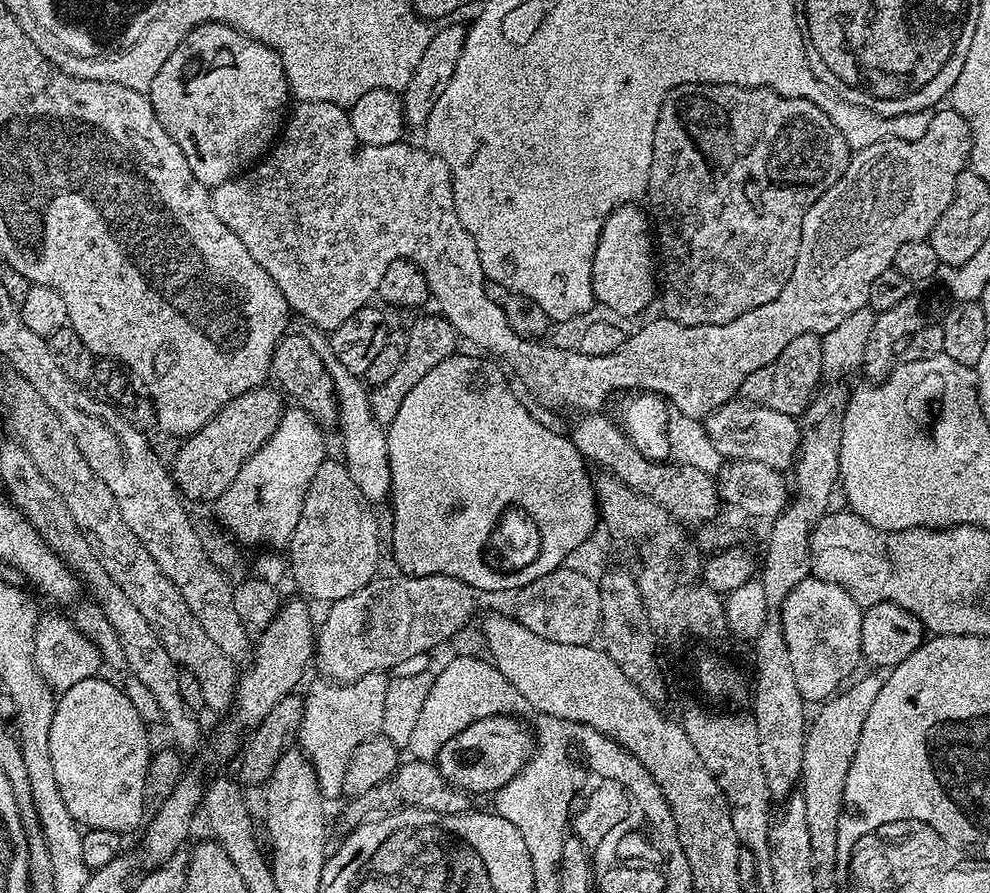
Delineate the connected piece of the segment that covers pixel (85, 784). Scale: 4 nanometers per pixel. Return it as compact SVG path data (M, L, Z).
M99 675L91 676L59 693L54 722L50 722L50 762L54 765L54 778L58 782L62 802L66 802L66 810L70 810L77 824L85 829L127 834L136 827L139 829L146 820L142 786L146 786L150 755L148 732L135 702L118 685L100 679Z

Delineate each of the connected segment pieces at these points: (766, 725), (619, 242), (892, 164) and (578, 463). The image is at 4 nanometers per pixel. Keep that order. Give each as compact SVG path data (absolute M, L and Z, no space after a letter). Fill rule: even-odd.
M768 619L762 630L758 630L756 639L751 641L750 648L752 664L756 667L756 701L750 708L758 726L762 770L766 770L766 786L770 786L770 794L774 798L787 798L800 783L806 701L798 694L798 681L794 678L794 666L790 666L790 650L779 619Z
M639 203L624 204L606 218L594 252L592 294L597 305L605 304L620 316L636 316L657 299L658 260L649 245L647 214Z
M301 100L295 106L297 108L291 109L290 115L287 117L267 159L247 169L243 174L233 176L225 184L211 189L214 214L218 214L218 218L222 218L222 226L226 226L226 230L238 234L238 239L241 240L242 246L246 246L246 250L250 250L254 262L258 262L258 266L262 266L262 270L266 270L266 274L270 274L270 278L274 278L274 282L278 282L278 290L282 290L289 309L295 315L297 312L302 319L309 320L316 327L316 330L330 334L335 328L342 326L342 322L346 322L346 318L350 318L350 314L367 308L373 303L374 297L380 291L382 274L386 274L386 266L390 266L390 262L409 260L422 270L428 283L429 297L434 301L434 304L436 300L437 306L440 307L437 308L439 315L446 317L451 322L461 341L469 340L470 343L477 344L481 348L477 349L489 357L501 356L510 372L510 367L512 367L513 373L511 372L511 375L513 377L516 375L536 395L538 403L545 404L548 408L565 408L566 411L572 412L571 414L599 412L604 408L603 404L615 392L629 391L628 393L631 393L633 390L663 396L669 405L678 406L678 410L682 414L690 414L697 418L705 418L728 401L735 401L742 382L746 382L746 377L754 374L754 370L762 370L762 366L772 364L774 358L778 358L778 354L782 354L782 350L786 350L788 343L793 338L798 338L798 334L814 334L823 337L825 332L834 330L834 326L838 326L843 320L850 318L850 314L854 314L854 310L869 307L870 286L877 280L878 274L893 267L895 254L898 253L898 250L906 242L918 242L931 237L938 218L942 218L942 214L946 214L946 206L950 206L950 202L954 198L954 186L958 186L958 174L962 174L969 167L972 154L970 126L966 122L966 118L962 118L962 114L955 112L951 106L944 106L932 112L930 130L926 130L926 134L922 134L922 138L883 140L882 142L874 142L874 146L866 146L861 152L855 153L849 159L842 178L838 178L838 182L834 182L834 186L830 186L830 190L826 190L826 194L822 194L822 198L818 198L818 202L814 202L814 206L810 206L810 210L806 210L806 218L802 222L802 242L798 246L798 258L794 262L794 274L790 274L790 282L786 282L786 286L782 286L782 294L778 294L778 298L774 298L774 302L766 302L766 306L758 306L755 310L746 310L746 314L734 318L734 322L726 322L725 324L686 326L667 318L652 320L649 324L642 325L633 336L631 333L625 339L624 345L618 350L614 350L614 354L591 356L590 354L582 354L575 347L555 348L552 344L544 344L548 342L527 340L526 337L516 333L514 326L510 326L510 322L506 322L506 314L502 314L502 306L498 306L498 302L494 302L492 295L488 293L486 277L482 270L482 262L478 258L478 250L474 246L474 238L470 238L470 234L466 234L466 226L462 226L456 213L452 175L441 156L424 146L415 148L414 145L408 144L409 142L391 144L390 146L357 144L347 111L334 102Z
M457 354L446 358L446 362L438 362L406 394L394 422L387 425L392 479L392 556L403 575L429 576L438 574L440 568L448 568L448 544L488 544L488 552L492 548L504 548L500 544L500 508L508 500L516 500L516 504L524 504L540 520L544 544L540 548L520 548L520 552L528 552L528 560L536 564L536 578L542 578L542 574L561 567L567 555L595 531L596 485L591 479L584 480L589 465L571 438L539 424L531 410L512 393L505 369L495 368L492 365L495 363L483 355L475 355Z

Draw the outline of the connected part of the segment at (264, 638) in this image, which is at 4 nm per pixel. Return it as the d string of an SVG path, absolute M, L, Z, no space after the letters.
M304 598L300 600L285 599L281 603L278 614L274 618L274 622L270 622L270 626L266 626L266 630L260 635L254 644L254 655L251 657L252 665L248 669L239 673L236 682L236 699L230 709L230 717L228 728L232 732L240 732L257 728L262 722L262 718L266 718L266 714L270 714L272 709L278 702L282 702L282 698L293 695L297 691L296 688L300 684L300 679L304 676L304 671L310 668L314 660L316 651L316 634L317 629L314 627L308 609L309 601Z

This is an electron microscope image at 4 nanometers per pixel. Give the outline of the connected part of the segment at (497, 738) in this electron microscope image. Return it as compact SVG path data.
M487 716L454 734L448 740L440 745L440 753L435 758L435 765L439 768L442 778L451 784L453 788L461 788L462 791L469 794L476 792L489 792L495 794L499 792L506 782L513 780L521 770L528 765L529 758L534 751L534 732L531 727L528 728L516 716Z

